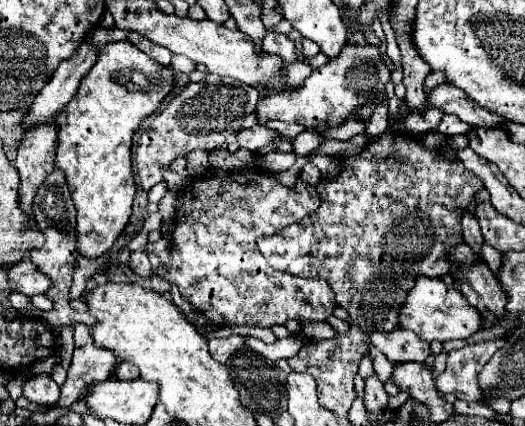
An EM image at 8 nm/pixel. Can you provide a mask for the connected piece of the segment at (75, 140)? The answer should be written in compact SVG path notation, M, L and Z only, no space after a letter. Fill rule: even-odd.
M128 40L110 42L100 46L100 54L92 70L82 78L76 96L55 116L58 123L58 152L56 166L66 174L66 182L76 208L76 248L86 258L100 258L112 248L116 238L128 224L132 214L132 200L136 194L136 182L132 172L130 148L132 134L142 122L160 106L160 102L172 94L176 86L176 72L172 66L162 66L148 54L140 52Z

